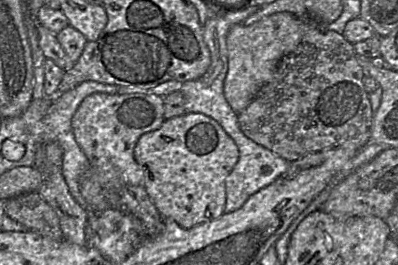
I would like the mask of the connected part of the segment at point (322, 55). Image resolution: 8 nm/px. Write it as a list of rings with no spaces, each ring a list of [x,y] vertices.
[[[308,22],[298,46],[280,60],[271,80],[262,86],[251,103],[238,113],[240,129],[246,137],[288,162],[335,147],[360,150],[371,140],[374,116],[369,94],[364,89],[364,77],[353,44],[342,34]]]

